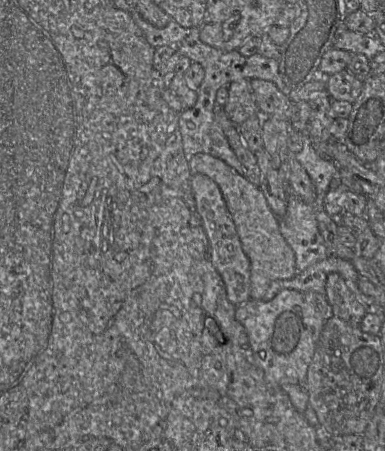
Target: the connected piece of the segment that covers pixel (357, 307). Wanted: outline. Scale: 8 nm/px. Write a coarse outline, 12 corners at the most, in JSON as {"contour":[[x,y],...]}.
{"contour":[[339,273],[327,276],[326,296],[334,315],[360,326],[368,307]]}

